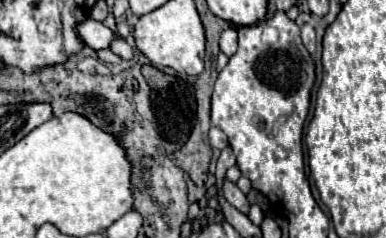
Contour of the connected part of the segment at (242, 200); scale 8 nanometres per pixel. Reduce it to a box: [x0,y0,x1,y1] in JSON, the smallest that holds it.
[224,182,250,214]

